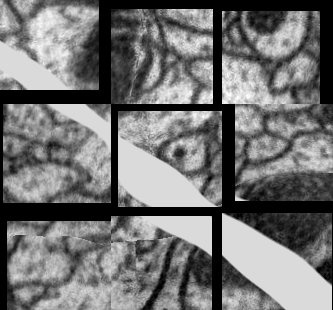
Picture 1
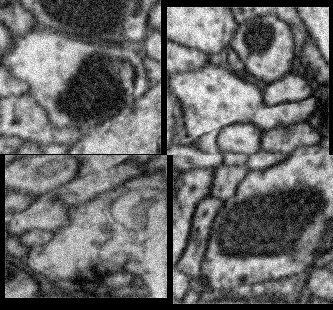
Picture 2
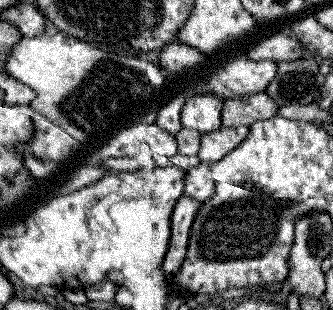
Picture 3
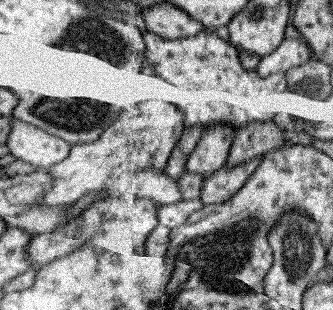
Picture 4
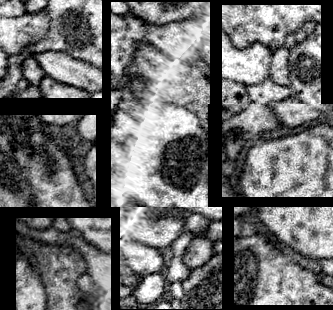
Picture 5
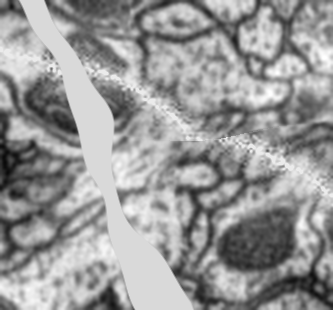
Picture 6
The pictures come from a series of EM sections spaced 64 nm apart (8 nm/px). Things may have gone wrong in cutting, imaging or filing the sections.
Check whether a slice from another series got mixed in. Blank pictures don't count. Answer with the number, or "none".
5

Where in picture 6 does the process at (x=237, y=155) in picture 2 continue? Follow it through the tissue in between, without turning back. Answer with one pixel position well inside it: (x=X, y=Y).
(x=230, y=165)

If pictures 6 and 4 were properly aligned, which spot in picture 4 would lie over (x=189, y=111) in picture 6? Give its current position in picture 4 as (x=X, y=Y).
(x=185, y=118)

